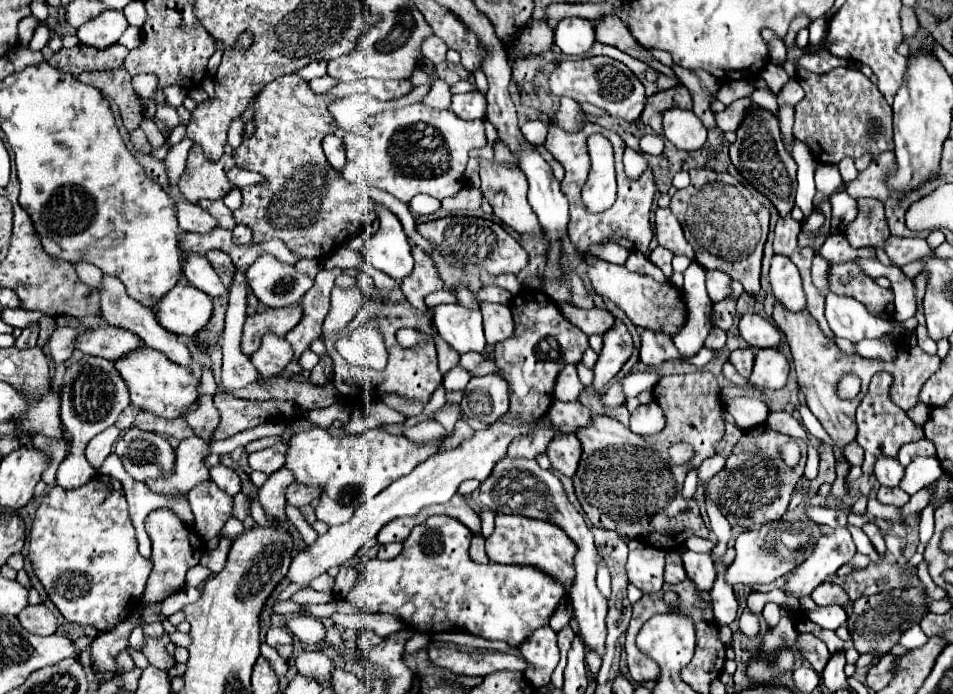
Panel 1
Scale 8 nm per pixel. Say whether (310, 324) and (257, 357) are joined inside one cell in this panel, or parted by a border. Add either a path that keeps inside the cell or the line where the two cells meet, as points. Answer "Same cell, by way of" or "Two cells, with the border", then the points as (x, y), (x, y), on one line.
Two cells, with the border (279, 376), (295, 359), (293, 347), (291, 346), (291, 343), (289, 343), (289, 341), (285, 339), (285, 336)

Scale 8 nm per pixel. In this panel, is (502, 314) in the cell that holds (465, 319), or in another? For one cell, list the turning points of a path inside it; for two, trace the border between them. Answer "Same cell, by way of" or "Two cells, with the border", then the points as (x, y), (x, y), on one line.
Two cells, with the border (480, 310), (482, 313), (482, 322), (484, 325), (484, 336), (489, 348)

